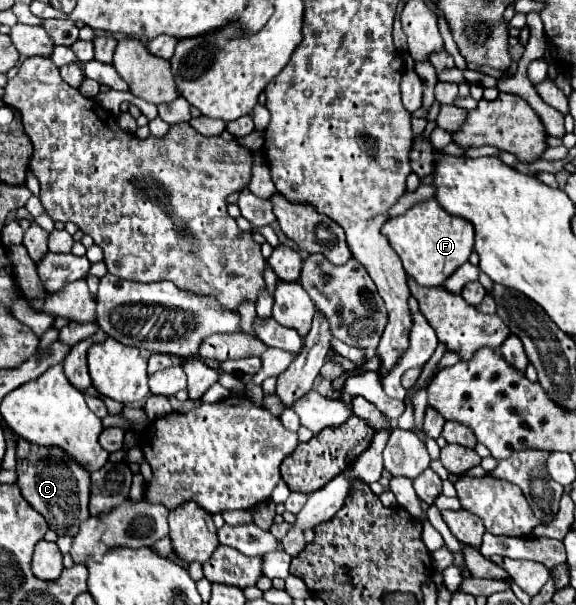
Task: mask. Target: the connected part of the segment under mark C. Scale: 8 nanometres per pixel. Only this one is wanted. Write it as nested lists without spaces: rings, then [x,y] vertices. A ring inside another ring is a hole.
[[[17,444],[17,474],[19,488],[25,500],[47,520],[47,526],[57,532],[57,536],[75,536],[79,524],[89,518],[89,472],[77,468],[73,460],[65,460],[57,448],[37,448],[35,444]]]

